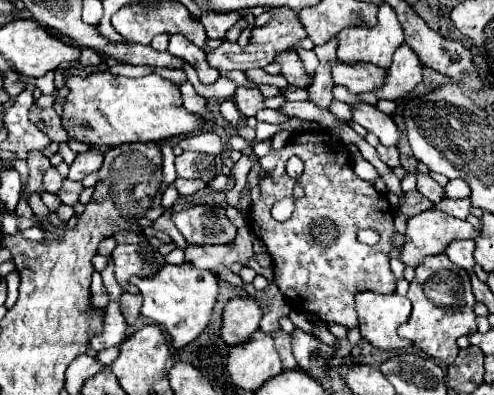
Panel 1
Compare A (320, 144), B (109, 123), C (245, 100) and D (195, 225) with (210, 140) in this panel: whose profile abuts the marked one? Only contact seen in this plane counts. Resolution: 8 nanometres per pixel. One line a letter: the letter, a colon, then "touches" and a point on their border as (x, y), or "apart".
A: apart
B: touches (194, 132)
C: apart
D: apart

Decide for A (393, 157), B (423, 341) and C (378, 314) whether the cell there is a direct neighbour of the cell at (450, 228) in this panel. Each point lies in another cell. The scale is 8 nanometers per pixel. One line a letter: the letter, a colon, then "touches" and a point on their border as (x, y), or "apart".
A: apart
B: touches (428, 256)
C: apart

